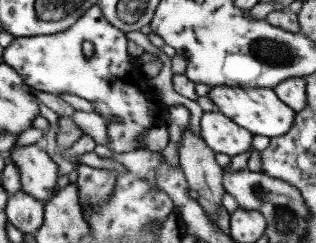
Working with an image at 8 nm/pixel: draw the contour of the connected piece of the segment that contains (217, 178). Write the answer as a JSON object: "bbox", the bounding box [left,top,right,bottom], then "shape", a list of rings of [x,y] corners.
{"bbox":[176,130,226,225],"shape":[[[184,130],[180,148],[176,149],[178,164],[191,189],[198,193],[197,202],[217,225],[217,214],[226,190],[223,188],[223,168],[216,162],[216,153],[203,138]]]}

